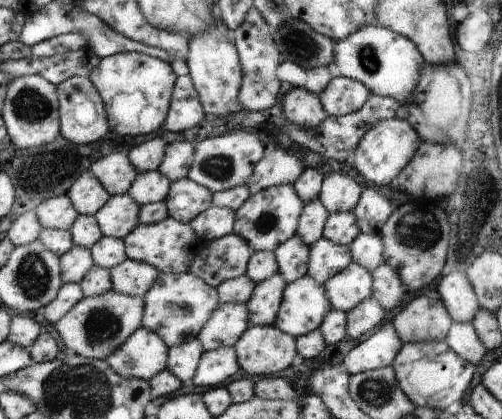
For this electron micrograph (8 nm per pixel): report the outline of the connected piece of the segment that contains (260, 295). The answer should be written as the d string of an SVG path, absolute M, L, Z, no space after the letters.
M279 272L261 283L256 283L253 298L246 304L251 326L276 324L287 284Z

